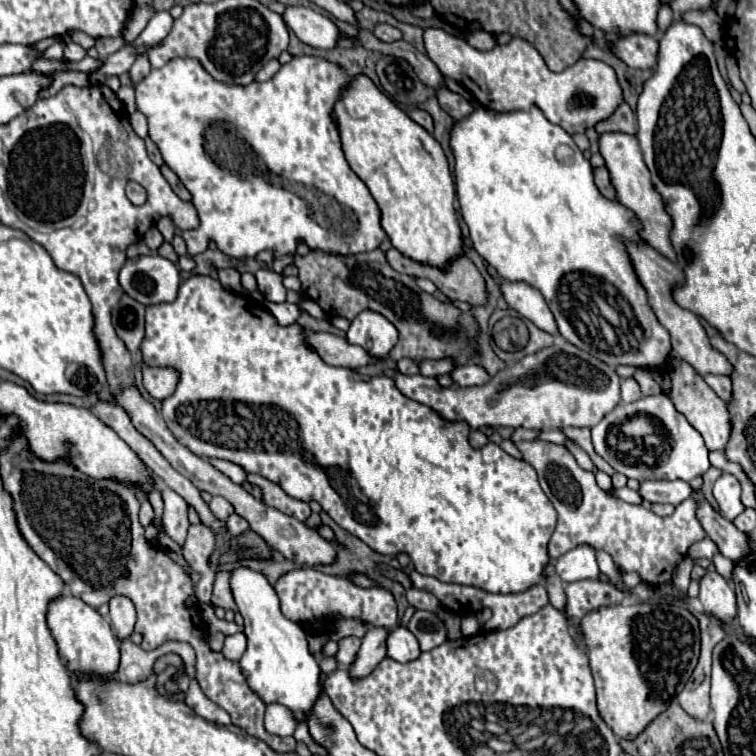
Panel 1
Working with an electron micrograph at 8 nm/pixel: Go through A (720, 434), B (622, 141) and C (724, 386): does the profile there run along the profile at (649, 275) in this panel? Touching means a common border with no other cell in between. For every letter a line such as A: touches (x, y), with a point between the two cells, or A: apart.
A: touches (688, 363)
B: touches (657, 250)
C: touches (716, 374)

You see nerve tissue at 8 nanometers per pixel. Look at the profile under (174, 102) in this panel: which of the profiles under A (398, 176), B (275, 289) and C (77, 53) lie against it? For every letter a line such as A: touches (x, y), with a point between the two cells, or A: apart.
A: touches (349, 163)
B: touches (275, 271)
C: apart

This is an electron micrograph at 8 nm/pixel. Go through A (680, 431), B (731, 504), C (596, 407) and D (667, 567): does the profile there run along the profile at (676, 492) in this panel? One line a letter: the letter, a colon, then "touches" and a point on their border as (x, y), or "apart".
A: touches (665, 479)
B: apart
C: apart
D: touches (682, 500)

